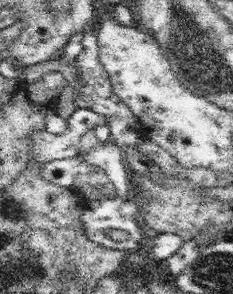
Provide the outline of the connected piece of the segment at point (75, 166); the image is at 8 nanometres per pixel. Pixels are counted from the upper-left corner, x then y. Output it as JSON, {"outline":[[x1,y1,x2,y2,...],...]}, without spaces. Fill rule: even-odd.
{"outline":[[81,156,68,157,67,159,54,159,44,164,41,175,44,181,55,183,63,188,73,188,79,173,105,172,100,167,95,167]]}

